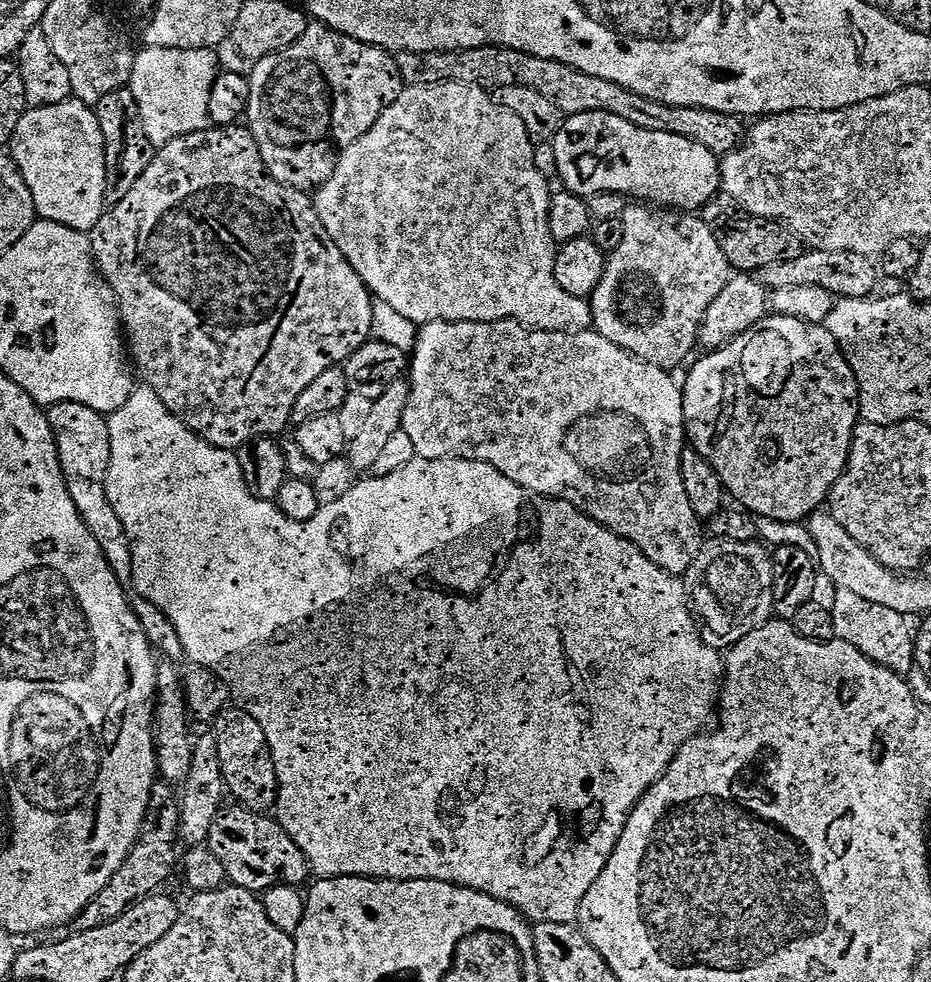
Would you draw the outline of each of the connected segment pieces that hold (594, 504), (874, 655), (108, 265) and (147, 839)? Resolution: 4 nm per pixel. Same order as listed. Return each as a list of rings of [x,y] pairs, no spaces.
[[[499,320],[498,322],[430,322],[423,325],[417,334],[417,342],[410,353],[410,371],[406,379],[410,386],[410,402],[406,402],[403,431],[410,434],[414,450],[421,460],[477,460],[494,466],[510,482],[534,490],[555,500],[569,500],[575,508],[582,510],[594,522],[606,526],[614,534],[626,538],[654,566],[658,566],[671,576],[683,577],[694,562],[706,539],[702,521],[690,506],[686,495],[686,485],[682,483],[682,454],[686,447],[684,431],[684,393],[671,371],[654,366],[626,350],[614,346],[610,338],[602,338],[595,330],[582,332],[537,332],[527,328],[518,320]]]
[[[837,589],[834,592],[834,602],[830,604],[832,621],[834,622],[837,639],[854,646],[860,653],[865,654],[871,661],[883,666],[899,676],[907,677],[915,669],[915,637],[913,629],[910,630],[907,617],[904,617],[896,610],[887,609],[886,606],[875,605],[850,590]]]
[[[229,124],[209,126],[201,132],[174,138],[174,142],[166,142],[166,146],[157,148],[150,166],[146,166],[142,178],[134,182],[130,194],[126,194],[122,202],[111,205],[90,233],[96,267],[120,301],[126,347],[139,379],[158,394],[162,403],[189,430],[215,448],[237,450],[256,437],[279,437],[279,432],[292,424],[292,411],[294,402],[298,402],[298,394],[302,394],[302,390],[306,390],[306,386],[310,386],[310,382],[314,382],[314,378],[319,378],[325,370],[344,366],[363,344],[373,339],[372,292],[368,284],[362,282],[358,270],[350,266],[346,254],[338,250],[328,228],[320,228],[321,224],[322,218],[318,218],[313,197],[274,179],[264,169],[258,142],[247,127]]]
[[[157,782],[152,787],[150,802],[148,803],[148,818],[146,827],[126,862],[110,878],[110,882],[86,906],[81,916],[72,921],[72,932],[85,932],[86,930],[98,930],[98,926],[106,926],[114,922],[114,918],[122,918],[130,906],[134,906],[139,900],[145,900],[148,896],[155,896],[160,888],[172,876],[172,871],[178,868],[178,852],[176,846],[181,843],[180,838],[180,814],[181,797],[177,789],[167,782]]]

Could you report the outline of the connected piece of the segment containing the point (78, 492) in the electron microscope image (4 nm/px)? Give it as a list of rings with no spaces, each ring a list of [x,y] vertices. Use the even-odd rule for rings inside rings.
[[[58,403],[51,405],[46,412],[52,433],[55,436],[56,449],[59,454],[59,464],[62,466],[63,480],[66,482],[70,498],[82,514],[87,529],[97,539],[107,564],[114,571],[119,584],[127,594],[135,617],[142,623],[147,640],[154,648],[160,646],[179,647],[177,627],[170,622],[149,599],[138,594],[133,586],[133,552],[129,536],[126,534],[124,523],[109,504],[106,494],[106,478],[110,466],[110,434],[107,417],[98,411],[91,410],[82,403]]]

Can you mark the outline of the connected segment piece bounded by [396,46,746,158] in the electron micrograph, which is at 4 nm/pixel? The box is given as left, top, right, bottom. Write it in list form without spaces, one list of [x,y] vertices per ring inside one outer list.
[[[482,46],[453,52],[401,52],[396,56],[396,65],[400,70],[400,77],[408,86],[438,86],[450,82],[489,90],[502,86],[530,86],[538,90],[538,94],[550,98],[550,102],[554,102],[554,106],[558,106],[565,117],[587,112],[614,114],[618,118],[626,118],[626,122],[634,122],[634,126],[642,126],[642,130],[662,130],[666,134],[690,138],[690,142],[706,146],[706,150],[710,150],[718,158],[739,148],[746,135],[746,124],[741,117],[722,114],[718,110],[666,106],[662,102],[642,98],[642,94],[634,94],[606,78],[582,74],[582,70],[575,66],[566,66],[550,58],[534,58],[534,54],[526,54],[513,48]]]

